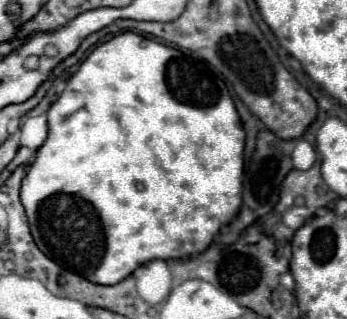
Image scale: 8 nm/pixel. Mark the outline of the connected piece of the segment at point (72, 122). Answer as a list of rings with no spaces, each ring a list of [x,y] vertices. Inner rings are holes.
[[[125,31],[113,37],[107,43],[101,43],[79,67],[79,71],[69,79],[61,97],[47,111],[49,135],[47,141],[39,147],[35,161],[31,163],[23,187],[21,187],[21,203],[29,217],[31,235],[37,247],[53,259],[59,267],[85,277],[91,283],[99,285],[115,285],[129,277],[139,265],[153,259],[185,259],[199,255],[209,249],[215,235],[223,225],[239,213],[241,209],[241,193],[243,193],[243,149],[245,149],[245,131],[241,119],[237,115],[235,103],[229,95],[229,89],[221,77],[221,73],[203,59],[185,55],[177,49],[171,49],[163,43],[151,41],[133,31]],[[103,145],[113,145],[105,151],[105,167],[103,167]]]

